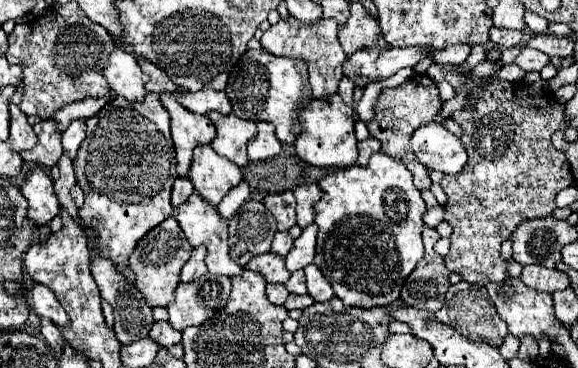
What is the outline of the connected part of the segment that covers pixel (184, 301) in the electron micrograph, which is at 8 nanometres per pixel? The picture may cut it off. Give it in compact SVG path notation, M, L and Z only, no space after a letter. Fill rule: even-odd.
M206 273L206 279L180 283L176 287L176 301L168 305L168 323L176 331L190 325L202 325L216 311L220 311L230 297L230 279Z

